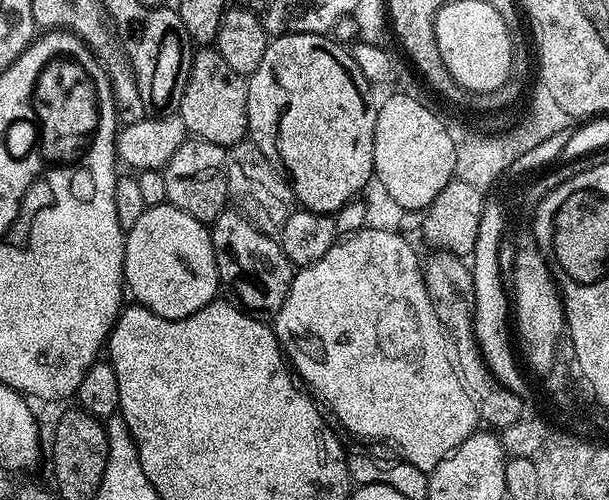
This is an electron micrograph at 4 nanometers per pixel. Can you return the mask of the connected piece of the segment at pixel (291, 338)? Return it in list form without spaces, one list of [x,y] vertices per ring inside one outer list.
[[[364,226],[358,232],[336,242],[329,250],[329,254],[321,258],[321,262],[313,262],[307,268],[298,269],[281,310],[273,318],[273,331],[288,361],[293,365],[294,371],[301,377],[302,383],[324,405],[327,403],[335,411],[336,418],[353,435],[364,436],[367,440],[384,440],[387,444],[396,444],[403,451],[400,452],[402,459],[408,460],[413,466],[429,474],[450,452],[455,452],[457,446],[465,442],[465,438],[469,438],[477,431],[480,419],[473,398],[464,390],[459,373],[455,371],[451,345],[435,313],[435,302],[431,298],[427,281],[423,278],[420,257],[415,257],[415,252],[407,245],[406,238],[398,236],[399,234],[395,230],[373,229]]]

